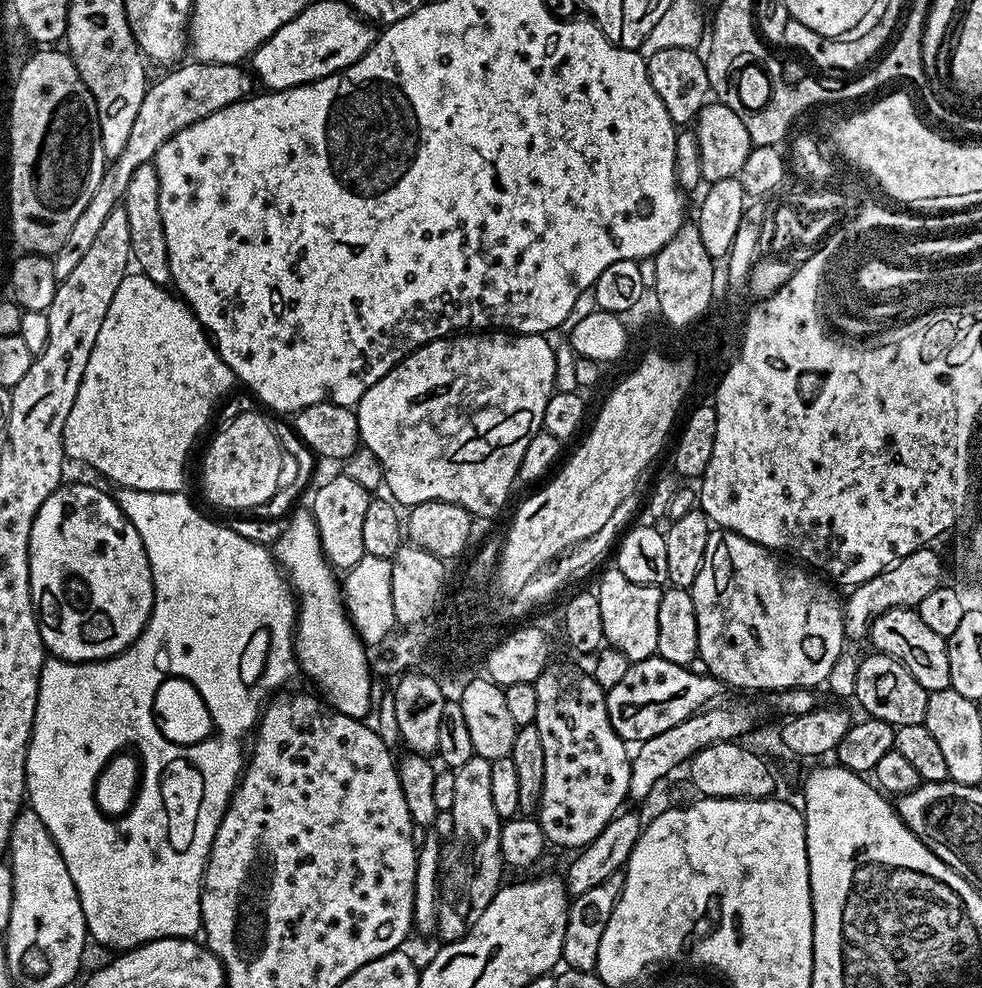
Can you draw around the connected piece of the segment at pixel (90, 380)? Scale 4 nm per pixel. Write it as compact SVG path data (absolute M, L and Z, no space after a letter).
M129 274L124 277L124 281L118 286L117 292L114 294L114 302L110 302L110 310L106 310L106 318L102 318L102 330L98 330L98 339L94 341L94 350L90 350L90 362L86 362L86 374L82 374L82 382L78 386L78 398L74 398L74 406L70 406L70 414L66 418L66 426L64 427L64 454L69 461L81 460L84 464L89 464L96 472L101 472L108 480L113 480L113 485L121 488L133 488L134 490L154 490L155 492L178 492L185 486L184 484L184 463L188 460L188 451L192 448L192 443L196 440L196 435L204 428L204 423L208 420L208 415L212 412L212 407L216 404L216 399L227 390L231 384L234 384L234 377L230 366L226 366L226 362L220 357L216 351L216 345L212 343L209 333L204 331L204 327L192 315L192 309L180 299L179 295L173 294L162 284L150 282L150 278L146 278L142 274Z

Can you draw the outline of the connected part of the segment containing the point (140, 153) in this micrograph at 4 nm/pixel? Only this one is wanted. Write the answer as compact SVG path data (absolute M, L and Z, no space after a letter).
M181 63L176 66L181 66L181 68L173 67L168 70L173 70L173 72L166 73L161 80L153 79L149 83L148 93L142 98L142 106L138 106L134 127L130 130L122 154L115 156L107 165L98 190L94 190L94 198L90 198L86 210L82 210L82 214L78 214L66 242L62 242L60 249L52 256L57 281L64 280L66 274L70 274L78 267L78 262L87 254L89 247L94 243L94 237L98 235L100 227L106 222L110 210L116 208L123 201L126 185L130 183L130 174L134 174L134 170L138 166L153 163L161 146L186 126L253 95L254 76L243 63L191 63Z

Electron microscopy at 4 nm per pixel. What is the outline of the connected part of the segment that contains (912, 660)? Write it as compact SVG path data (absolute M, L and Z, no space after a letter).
M891 608L882 615L876 617L870 629L870 641L872 648L881 652L883 656L892 656L914 678L918 678L918 686L922 686L927 692L946 690L952 686L950 682L950 658L948 657L948 642L945 637L934 634L926 622L922 622L919 611L911 608Z

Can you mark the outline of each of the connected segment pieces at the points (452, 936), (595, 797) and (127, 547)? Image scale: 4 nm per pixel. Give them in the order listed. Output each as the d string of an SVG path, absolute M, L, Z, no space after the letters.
M473 755L470 762L454 769L453 834L443 841L439 874L440 901L436 932L441 941L457 940L465 936L478 922L482 910L490 906L494 894L502 886L500 875L506 865L500 853L501 818L494 810L490 791L492 761Z
M552 662L537 678L535 685L538 690L536 725L542 738L542 751L546 753L546 779L542 782L538 821L549 845L579 850L594 842L594 838L598 838L604 827L625 807L632 769L630 748L610 726L605 689L600 688L585 669L583 672L572 664Z
M69 482L61 483L58 490L54 490L54 494L50 494L50 498L46 498L46 502L42 502L42 506L38 510L38 514L34 518L34 526L30 530L30 590L32 591L32 600L36 603L36 618L40 621L40 633L42 634L42 642L45 649L55 659L69 660L72 664L83 664L89 660L108 660L112 656L116 656L119 652L125 652L133 642L142 634L142 630L146 626L146 622L152 613L152 603L154 603L154 586L152 585L152 567L148 561L146 550L142 546L142 538L138 534L138 530L134 530L134 526L129 520L124 517L124 512L120 509L111 495L108 496L100 488L95 488L92 484L68 484Z

